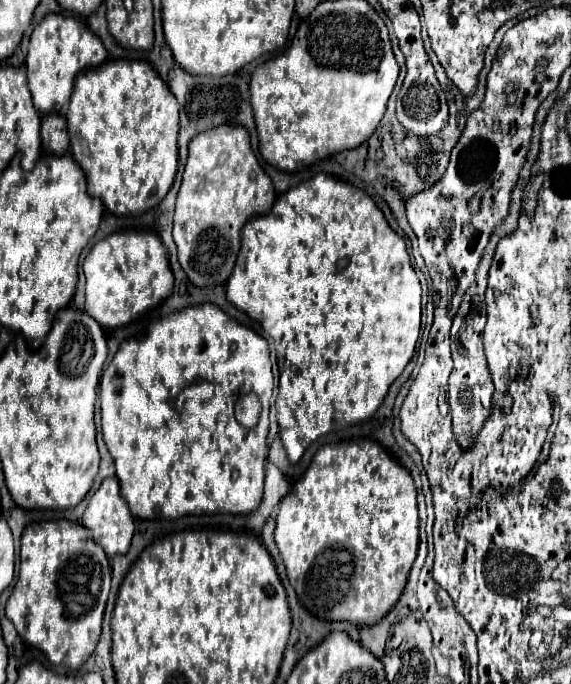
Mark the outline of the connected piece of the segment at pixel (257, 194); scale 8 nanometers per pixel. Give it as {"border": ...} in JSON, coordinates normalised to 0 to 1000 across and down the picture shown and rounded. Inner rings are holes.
{"border":[[[391,183],[342,197],[331,209],[331,230],[303,314],[303,349],[313,364],[313,385],[331,411],[345,420],[391,417],[408,396],[422,361],[422,332],[436,317],[468,311],[478,294],[478,268],[457,247],[429,186]],[[370,379],[387,379],[387,385],[373,396],[349,396],[352,387],[366,390]]]}

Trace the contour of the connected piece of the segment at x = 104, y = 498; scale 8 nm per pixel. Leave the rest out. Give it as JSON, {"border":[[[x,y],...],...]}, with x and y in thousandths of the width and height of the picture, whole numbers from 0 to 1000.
{"border":[[[191,697],[177,706],[170,721],[156,730],[156,738],[149,744],[149,753],[145,753],[142,765],[145,765],[145,770],[152,770],[159,776],[166,794],[173,794],[191,814],[226,806],[236,768],[233,768],[233,756],[229,756],[229,747],[222,741],[222,732],[208,721],[205,697]]]}

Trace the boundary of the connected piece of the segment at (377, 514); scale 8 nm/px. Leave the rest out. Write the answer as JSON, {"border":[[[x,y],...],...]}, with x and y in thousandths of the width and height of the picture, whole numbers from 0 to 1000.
{"border":[[[629,642],[629,645],[604,645],[604,648],[590,648],[590,651],[566,651],[541,686],[534,689],[534,694],[513,709],[513,715],[496,727],[492,738],[489,738],[489,753],[485,753],[485,770],[482,770],[482,794],[489,800],[489,808],[496,814],[499,832],[503,832],[503,844],[510,849],[510,858],[517,861],[524,879],[534,885],[534,890],[559,902],[559,905],[573,905],[573,908],[611,908],[622,914],[657,914],[664,911],[678,893],[685,893],[685,887],[695,882],[713,841],[720,835],[720,826],[727,820],[730,811],[730,797],[734,797],[734,753],[730,753],[730,715],[727,715],[727,703],[720,697],[720,692],[688,668],[681,665],[660,645],[646,645],[646,642]]]}

